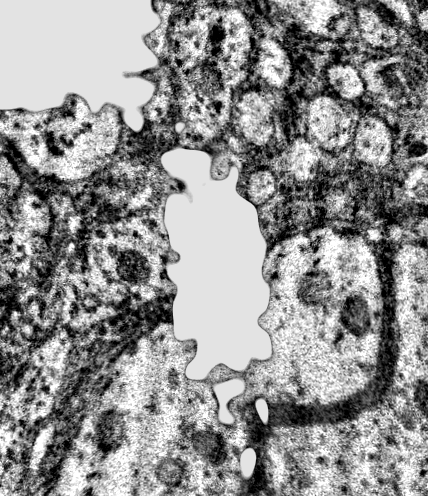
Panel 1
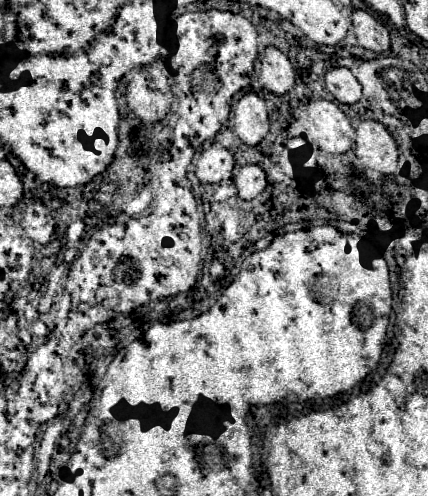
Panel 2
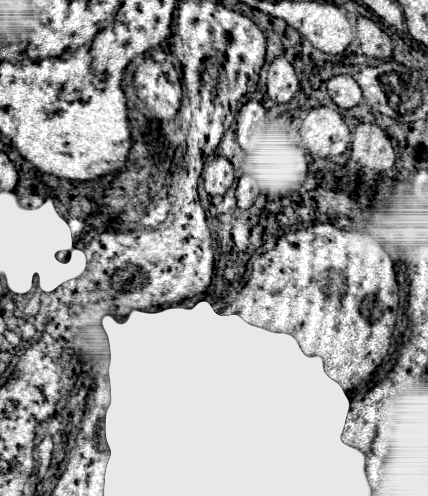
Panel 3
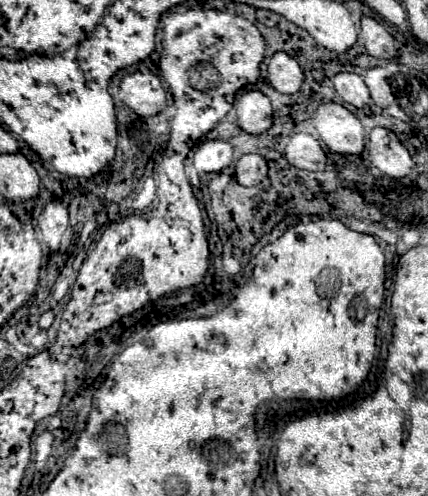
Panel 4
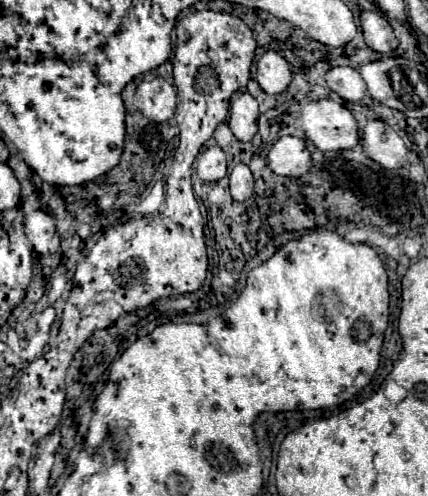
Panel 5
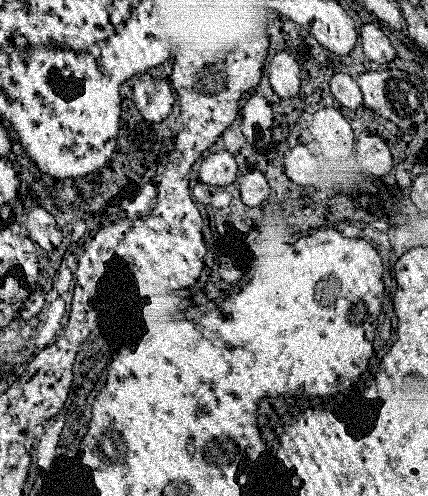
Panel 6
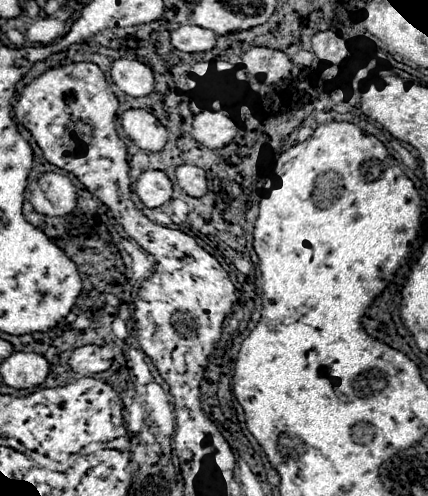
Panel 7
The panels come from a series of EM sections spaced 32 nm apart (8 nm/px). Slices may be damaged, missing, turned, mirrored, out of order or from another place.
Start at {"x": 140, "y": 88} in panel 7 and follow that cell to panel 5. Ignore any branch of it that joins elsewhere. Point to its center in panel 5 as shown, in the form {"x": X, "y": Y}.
{"x": 273, "y": 73}

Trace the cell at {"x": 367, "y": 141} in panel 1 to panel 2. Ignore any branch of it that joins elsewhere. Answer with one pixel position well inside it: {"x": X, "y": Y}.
{"x": 376, "y": 147}

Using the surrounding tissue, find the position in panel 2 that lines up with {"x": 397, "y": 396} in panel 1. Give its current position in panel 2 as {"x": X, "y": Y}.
{"x": 393, "y": 380}

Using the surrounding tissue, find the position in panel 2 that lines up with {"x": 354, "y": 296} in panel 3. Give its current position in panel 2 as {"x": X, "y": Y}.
{"x": 346, "y": 303}

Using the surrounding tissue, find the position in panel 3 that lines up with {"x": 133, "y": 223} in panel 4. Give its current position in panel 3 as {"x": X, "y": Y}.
{"x": 140, "y": 237}

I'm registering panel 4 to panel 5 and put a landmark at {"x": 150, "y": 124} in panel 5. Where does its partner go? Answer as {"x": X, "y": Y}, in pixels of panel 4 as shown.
{"x": 138, "y": 119}

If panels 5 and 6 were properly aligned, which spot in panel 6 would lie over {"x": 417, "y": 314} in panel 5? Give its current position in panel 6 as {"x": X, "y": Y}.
{"x": 410, "y": 294}

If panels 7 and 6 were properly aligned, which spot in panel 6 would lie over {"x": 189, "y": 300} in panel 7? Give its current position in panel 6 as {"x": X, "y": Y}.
{"x": 142, "y": 259}

